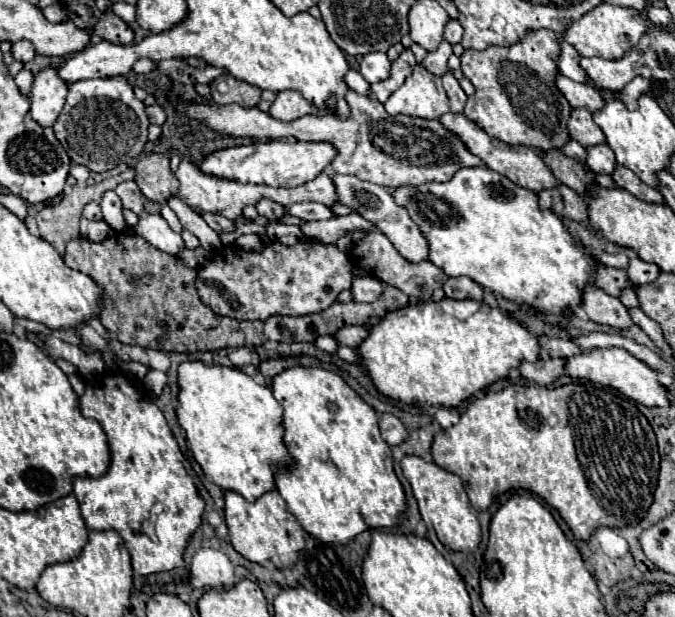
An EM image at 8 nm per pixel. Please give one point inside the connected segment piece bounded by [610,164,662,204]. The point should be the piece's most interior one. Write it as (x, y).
(625, 178)

